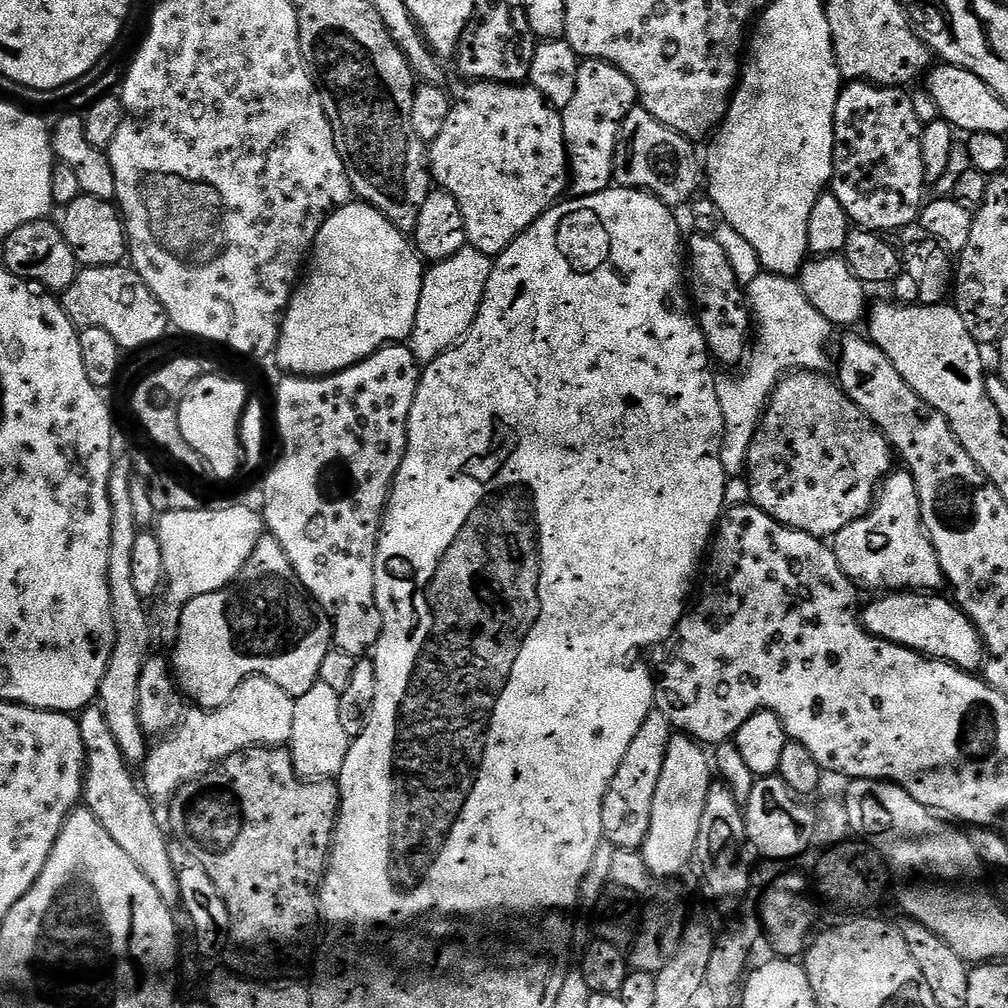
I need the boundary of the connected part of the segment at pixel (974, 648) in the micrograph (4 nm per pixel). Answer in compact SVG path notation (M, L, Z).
M920 590L889 592L877 595L868 605L863 605L858 619L864 630L880 640L913 648L934 660L945 660L962 672L975 673L981 667L986 655L984 640L979 630L972 625L972 619L947 595L925 594Z

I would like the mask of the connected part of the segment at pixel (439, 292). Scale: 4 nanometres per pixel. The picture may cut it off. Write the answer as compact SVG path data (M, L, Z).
M465 246L458 250L458 254L454 254L454 258L446 258L425 271L422 298L418 298L418 314L414 314L414 330L410 337L412 353L421 365L427 366L431 360L455 348L467 336L482 306L493 263L493 257Z

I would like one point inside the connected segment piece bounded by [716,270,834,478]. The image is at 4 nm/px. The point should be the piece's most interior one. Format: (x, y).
(789, 335)

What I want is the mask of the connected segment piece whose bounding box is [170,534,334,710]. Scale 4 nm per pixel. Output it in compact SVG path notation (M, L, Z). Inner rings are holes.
M267 534L261 535L250 558L246 558L242 570L227 588L194 598L184 605L179 616L170 667L181 693L193 705L205 710L224 705L231 692L248 676L270 678L270 682L282 686L282 690L294 698L306 694L306 690L319 681L322 658L326 658L334 644L332 619L300 585L290 558L286 558L286 552L276 539Z

